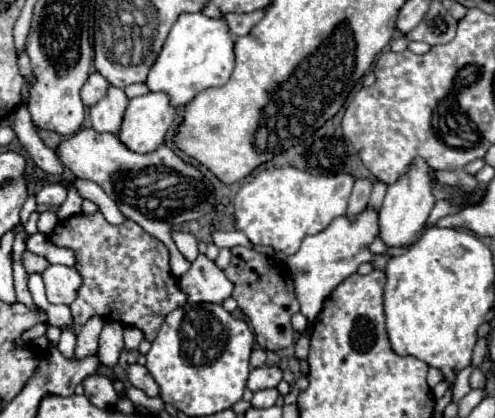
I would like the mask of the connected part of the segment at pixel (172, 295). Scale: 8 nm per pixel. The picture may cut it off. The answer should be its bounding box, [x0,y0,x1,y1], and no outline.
[49,211,187,341]

